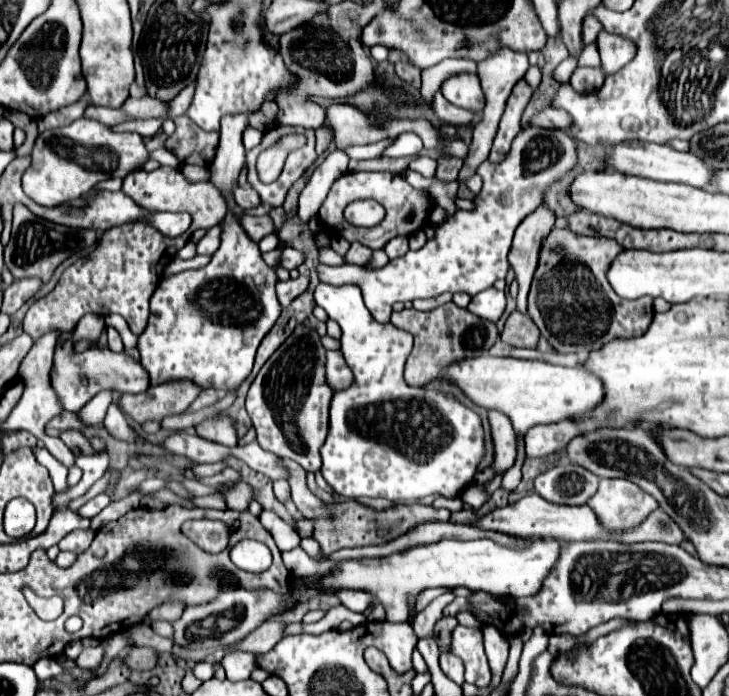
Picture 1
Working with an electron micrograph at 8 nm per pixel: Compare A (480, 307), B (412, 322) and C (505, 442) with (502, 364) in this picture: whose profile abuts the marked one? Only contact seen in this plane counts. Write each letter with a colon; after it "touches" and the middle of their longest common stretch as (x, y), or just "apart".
A: apart
B: touches (461, 359)
C: touches (514, 432)

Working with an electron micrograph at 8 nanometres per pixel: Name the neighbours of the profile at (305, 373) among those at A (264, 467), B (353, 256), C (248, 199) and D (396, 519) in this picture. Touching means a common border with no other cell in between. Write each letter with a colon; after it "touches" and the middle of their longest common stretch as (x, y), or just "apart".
A: touches (267, 450)
B: apart
C: apart
D: touches (295, 461)

